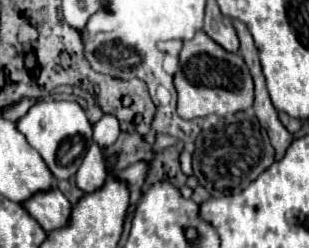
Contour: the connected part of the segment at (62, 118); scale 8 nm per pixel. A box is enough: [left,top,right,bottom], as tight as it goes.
[17,100,93,180]

